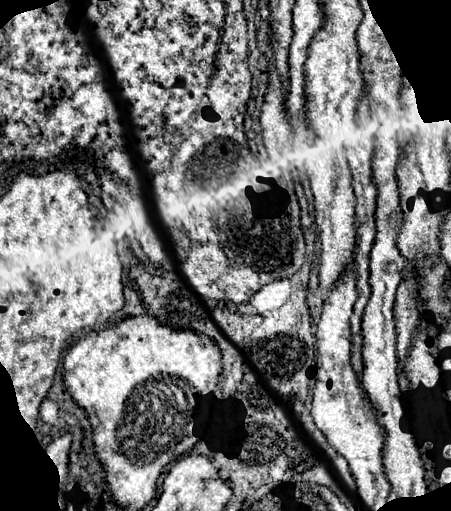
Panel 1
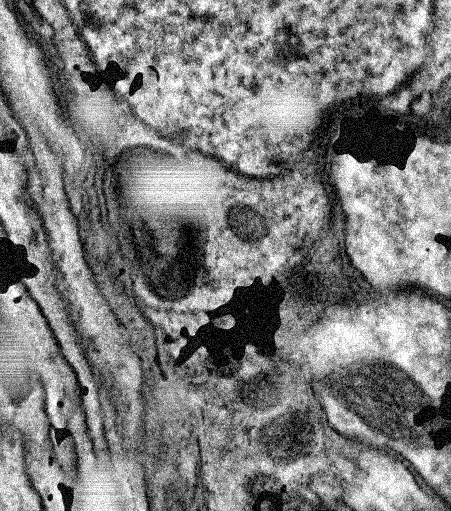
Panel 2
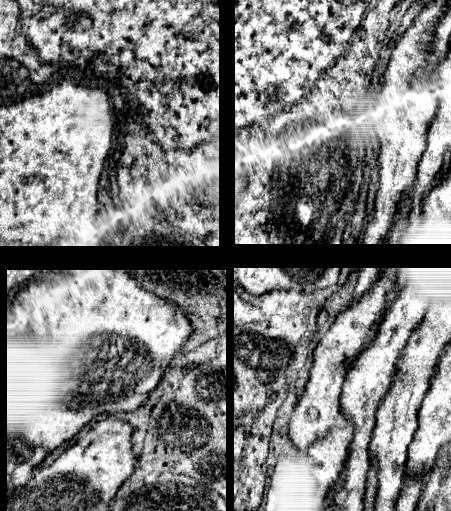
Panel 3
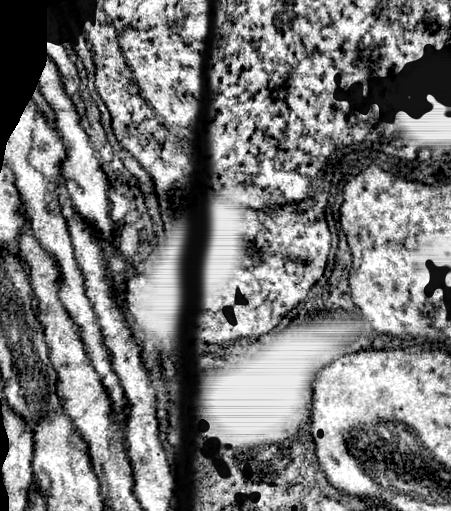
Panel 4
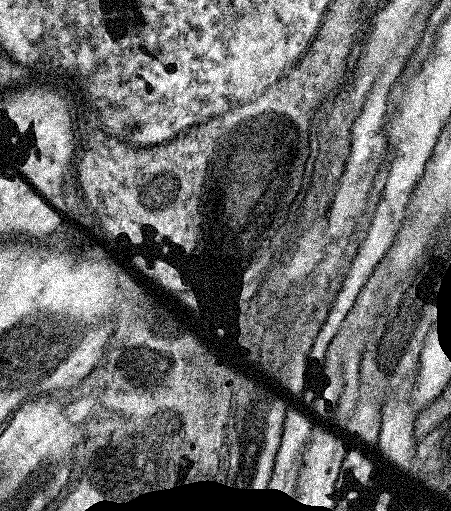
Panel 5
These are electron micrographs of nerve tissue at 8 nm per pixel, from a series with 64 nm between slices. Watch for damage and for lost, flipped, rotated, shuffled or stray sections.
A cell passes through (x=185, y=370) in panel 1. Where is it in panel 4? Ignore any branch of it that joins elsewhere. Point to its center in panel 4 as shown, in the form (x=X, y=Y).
(x=388, y=421)

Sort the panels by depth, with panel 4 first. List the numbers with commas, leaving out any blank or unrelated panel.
4, 5, 2, 3, 1

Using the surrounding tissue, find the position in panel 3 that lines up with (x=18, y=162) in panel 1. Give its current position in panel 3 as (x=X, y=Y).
(x=72, y=66)

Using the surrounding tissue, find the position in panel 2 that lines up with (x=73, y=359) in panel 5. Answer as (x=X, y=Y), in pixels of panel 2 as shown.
(x=354, y=417)

